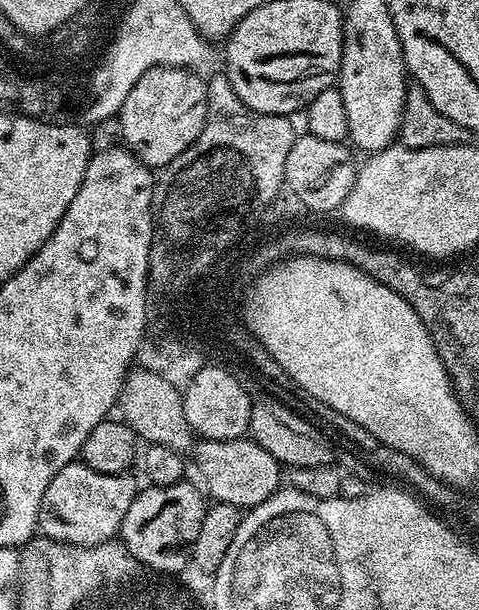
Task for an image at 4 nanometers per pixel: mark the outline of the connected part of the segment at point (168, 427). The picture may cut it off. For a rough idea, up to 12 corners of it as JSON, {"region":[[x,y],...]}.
{"region":[[158,371],[127,373],[122,419],[148,445],[190,453],[182,391]]}

